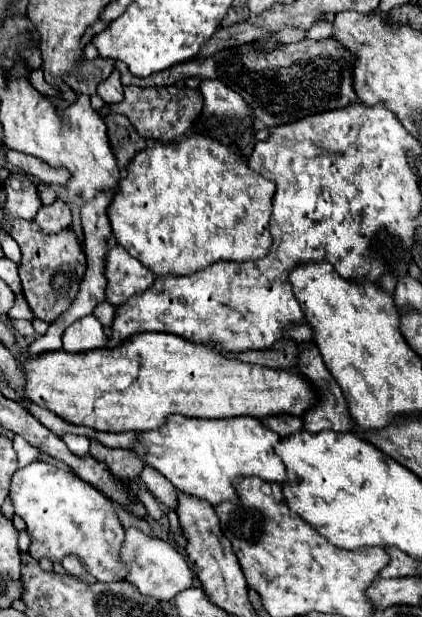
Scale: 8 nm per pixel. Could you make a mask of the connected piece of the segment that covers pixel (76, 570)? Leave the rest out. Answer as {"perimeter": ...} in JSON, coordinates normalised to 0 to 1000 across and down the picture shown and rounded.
{"perimeter":[[[178,900],[156,901],[147,909],[147,917],[161,929],[190,935],[194,942],[227,943],[227,938],[201,925],[192,909]]]}

